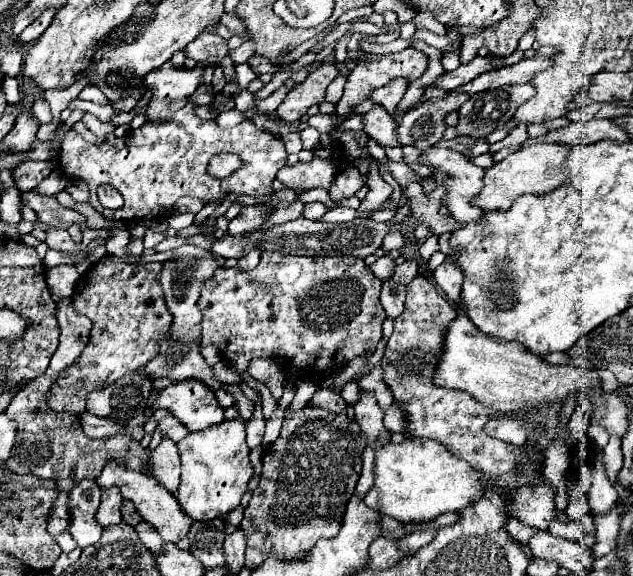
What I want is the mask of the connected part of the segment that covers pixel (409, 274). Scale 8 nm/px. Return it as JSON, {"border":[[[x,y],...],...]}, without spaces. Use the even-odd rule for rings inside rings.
{"border":[[[407,260],[407,262],[403,262],[403,264],[397,264],[395,266],[395,270],[393,270],[393,274],[391,274],[391,278],[389,280],[393,280],[393,282],[397,282],[397,284],[403,284],[403,286],[407,286],[415,276],[417,276],[419,272],[417,272],[417,264],[415,262],[411,262],[411,260]]]}

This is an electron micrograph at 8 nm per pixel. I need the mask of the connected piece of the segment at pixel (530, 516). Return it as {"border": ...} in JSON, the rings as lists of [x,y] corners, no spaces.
{"border":[[[549,484],[513,490],[509,498],[511,498],[511,510],[515,518],[537,530],[547,530],[553,518],[557,516],[555,502],[553,502],[555,490]]]}

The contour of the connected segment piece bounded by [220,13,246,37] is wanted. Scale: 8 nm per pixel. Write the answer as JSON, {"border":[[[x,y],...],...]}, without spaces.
{"border":[[[224,13],[221,16],[220,22],[227,26],[232,35],[244,36],[245,33],[243,30],[246,29],[243,21],[237,18],[237,16],[232,14]]]}

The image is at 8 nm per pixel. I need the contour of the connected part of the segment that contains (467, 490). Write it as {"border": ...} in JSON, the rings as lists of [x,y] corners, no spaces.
{"border":[[[405,438],[401,444],[385,444],[375,454],[373,474],[375,482],[363,498],[365,504],[399,522],[431,522],[439,514],[459,512],[487,490],[479,480],[483,472],[465,460],[457,460],[443,444],[429,438]]]}

